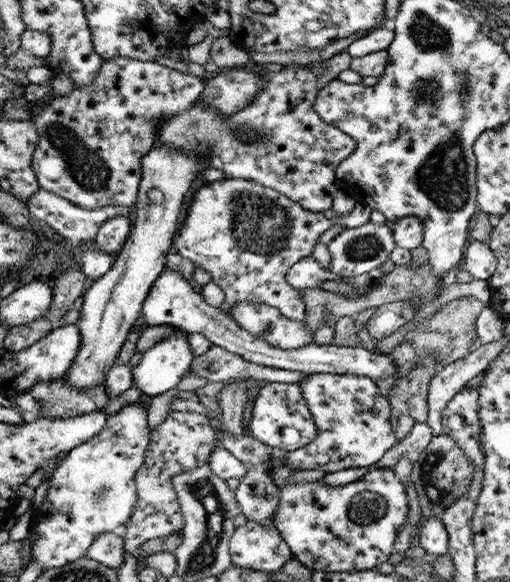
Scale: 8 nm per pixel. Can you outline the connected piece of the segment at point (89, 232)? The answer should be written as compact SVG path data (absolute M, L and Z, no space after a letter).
M38 188L33 197L27 200L30 213L34 214L36 221L44 221L53 226L64 238L80 239L86 245L91 245L92 240L97 236L100 227L106 220L113 219L116 216L132 216L132 208L122 207L121 205L105 205L94 209L86 209L68 198L60 197L50 190Z

